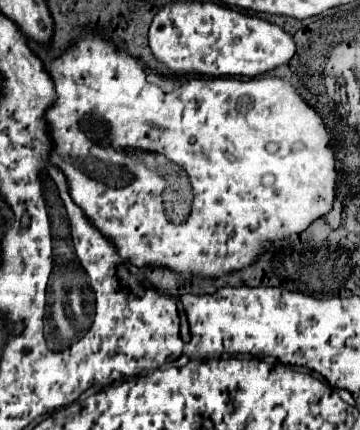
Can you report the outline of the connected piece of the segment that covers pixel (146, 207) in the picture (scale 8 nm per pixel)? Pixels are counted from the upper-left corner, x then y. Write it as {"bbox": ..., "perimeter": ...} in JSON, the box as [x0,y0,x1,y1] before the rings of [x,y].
{"bbox":[45,36,335,280],"perimeter":[[[87,36],[87,40],[71,46],[59,60],[47,66],[49,74],[55,80],[57,90],[57,106],[51,106],[45,118],[51,122],[51,134],[55,140],[53,162],[65,170],[69,178],[71,198],[81,206],[87,218],[119,248],[119,254],[135,264],[161,264],[169,266],[175,272],[183,274],[183,280],[189,276],[223,276],[233,270],[241,270],[255,262],[255,258],[269,250],[277,238],[285,238],[289,234],[303,232],[315,218],[327,214],[331,210],[335,198],[335,156],[329,150],[329,136],[321,122],[321,118],[311,110],[305,100],[295,92],[295,88],[279,78],[189,78],[181,82],[177,88],[165,88],[149,78],[147,70],[131,56],[121,56],[115,46],[109,46],[103,36]]]}

